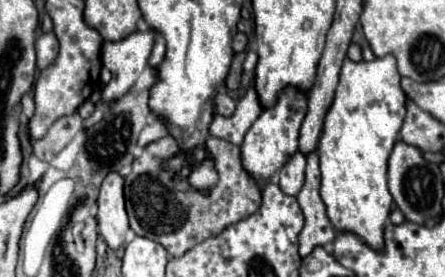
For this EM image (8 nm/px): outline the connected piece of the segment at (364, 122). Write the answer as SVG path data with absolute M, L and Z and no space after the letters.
M395 57L371 63L351 63L345 59L317 147L321 159L321 197L327 205L329 221L337 231L357 233L371 249L381 249L381 233L393 203L387 189L387 159L407 113L407 97L399 81Z

